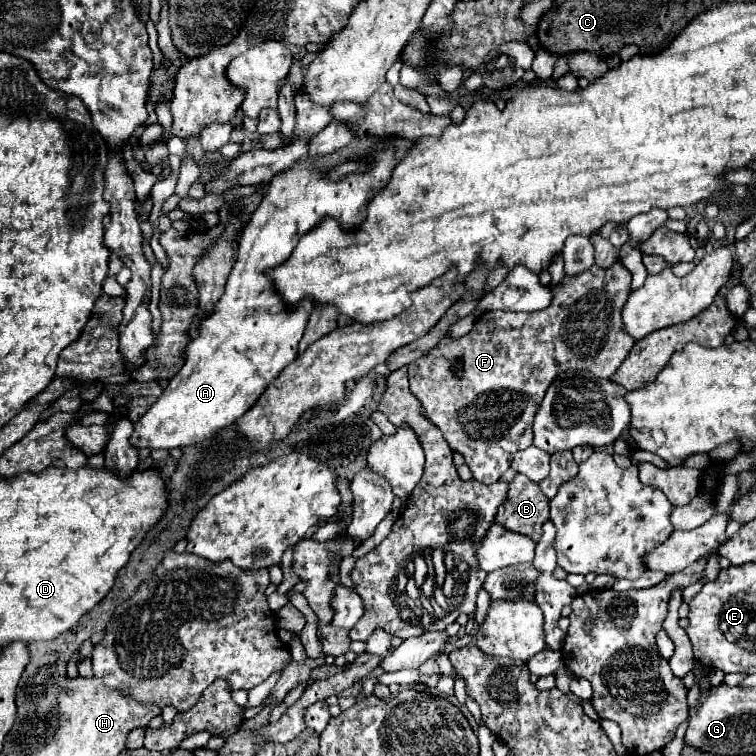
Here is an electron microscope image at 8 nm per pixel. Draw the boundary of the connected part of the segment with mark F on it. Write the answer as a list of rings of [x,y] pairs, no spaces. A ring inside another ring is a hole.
[[[615,263],[609,269],[593,265],[579,275],[565,275],[557,285],[557,297],[547,309],[535,313],[487,311],[475,321],[467,335],[461,339],[449,339],[445,335],[435,349],[407,365],[413,395],[421,401],[431,423],[441,429],[449,447],[465,457],[475,481],[487,485],[499,481],[511,467],[513,455],[531,445],[535,411],[547,387],[559,373],[567,369],[587,369],[597,377],[613,377],[635,345],[635,341],[621,331],[621,309],[629,293],[631,273],[623,263]]]

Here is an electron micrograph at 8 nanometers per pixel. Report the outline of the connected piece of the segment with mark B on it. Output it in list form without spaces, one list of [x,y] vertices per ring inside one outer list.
[[[521,473],[509,483],[509,493],[497,509],[495,521],[505,529],[525,535],[537,543],[541,537],[541,525],[549,519],[549,499],[541,493],[539,485],[521,477]]]

